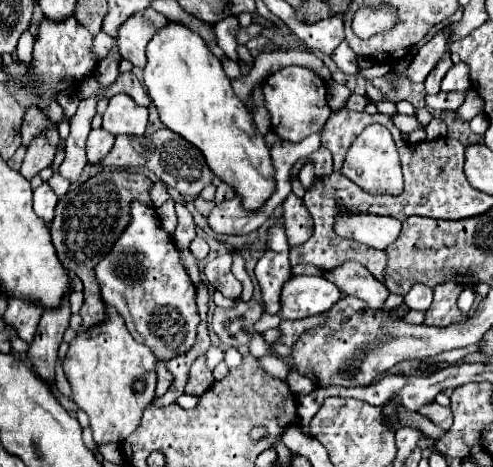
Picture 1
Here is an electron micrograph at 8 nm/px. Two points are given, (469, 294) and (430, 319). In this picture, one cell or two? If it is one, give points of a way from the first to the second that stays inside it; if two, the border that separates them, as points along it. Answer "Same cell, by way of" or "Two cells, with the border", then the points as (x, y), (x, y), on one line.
Two cells, with the border (464, 288), (463, 292), (459, 295), (457, 301), (457, 307), (459, 308), (459, 311), (462, 313), (462, 316), (464, 318)

